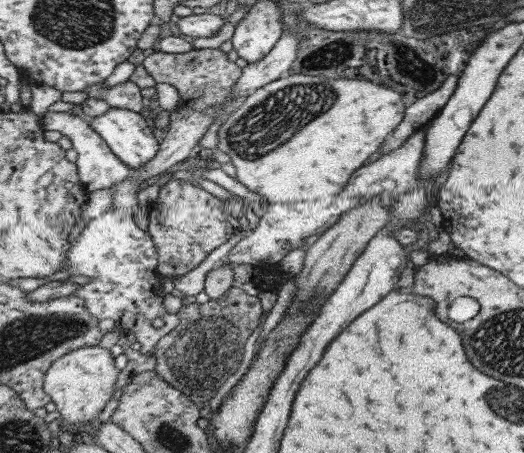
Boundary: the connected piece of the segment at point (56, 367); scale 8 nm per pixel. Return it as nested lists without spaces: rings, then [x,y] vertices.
[[[96,345],[66,353],[43,372],[42,390],[53,402],[63,420],[80,425],[97,418],[97,414],[113,396],[113,385],[118,375],[113,362],[114,357],[109,350]]]

